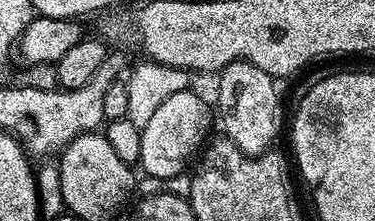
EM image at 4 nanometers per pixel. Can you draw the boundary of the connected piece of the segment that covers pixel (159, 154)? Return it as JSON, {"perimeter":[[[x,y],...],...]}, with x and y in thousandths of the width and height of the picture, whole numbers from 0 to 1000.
{"perimeter":[[[485,403],[459,421],[419,489],[395,561],[379,579],[371,751],[405,805],[464,801],[488,778],[496,738],[547,652],[547,620],[571,552],[571,502],[512,403]]]}

